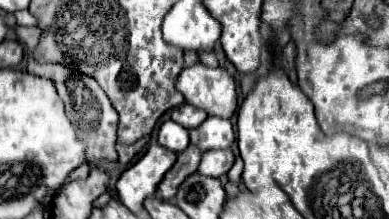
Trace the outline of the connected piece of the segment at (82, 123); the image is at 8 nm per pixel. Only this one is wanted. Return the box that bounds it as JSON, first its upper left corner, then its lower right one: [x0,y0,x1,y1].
[16,28,118,164]

